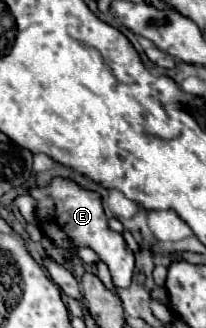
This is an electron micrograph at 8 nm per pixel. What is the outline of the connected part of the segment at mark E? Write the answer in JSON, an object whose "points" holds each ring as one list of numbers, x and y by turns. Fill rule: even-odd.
{"points":[[55,179,47,187,33,189,31,195,39,201,37,217,41,223,41,231,53,243,67,247,71,253,77,253,79,245,89,245,107,263,115,287,129,287,131,285,131,277,133,277,133,269,135,269,135,255,127,247,123,235,109,229,107,217,105,217,102,202,97,193,85,191,85,189,77,187,75,183,69,183,63,179]]}

